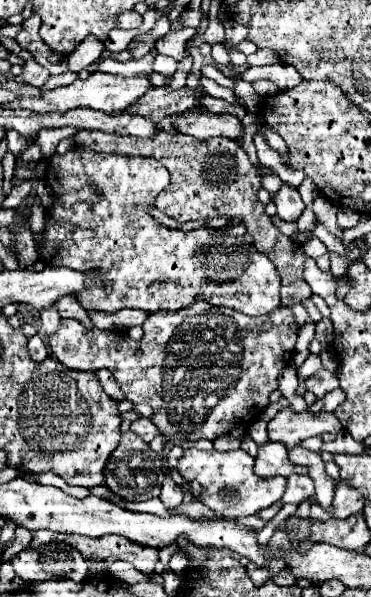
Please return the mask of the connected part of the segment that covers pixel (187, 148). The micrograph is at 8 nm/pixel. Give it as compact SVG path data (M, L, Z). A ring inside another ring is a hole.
M78 131L74 141L82 147L90 147L96 153L138 153L144 157L158 159L170 173L172 181L166 191L156 197L156 207L168 217L186 223L186 221L204 221L212 217L240 217L248 233L254 237L256 249L272 259L282 277L282 305L302 303L312 295L308 283L304 281L304 249L290 237L282 235L264 213L264 205L258 201L260 175L250 163L244 149L228 137L212 137L200 141L182 133L160 131L150 139L120 137L108 135L102 131ZM120 141L120 145L118 145Z

